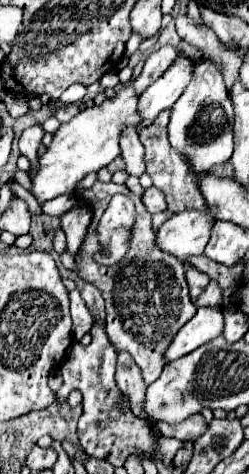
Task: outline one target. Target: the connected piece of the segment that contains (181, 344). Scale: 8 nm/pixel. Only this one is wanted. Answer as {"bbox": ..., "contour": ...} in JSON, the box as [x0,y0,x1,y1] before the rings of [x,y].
{"bbox":[166,305,224,363],"contour":[[[220,305],[198,307],[198,313],[180,329],[180,333],[176,333],[172,345],[166,351],[166,363],[220,337],[222,327],[224,327],[224,315]]]}

